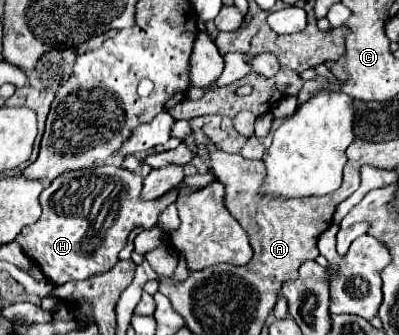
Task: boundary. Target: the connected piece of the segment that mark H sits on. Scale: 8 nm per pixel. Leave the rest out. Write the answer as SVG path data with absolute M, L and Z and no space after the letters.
M101 165L69 171L51 181L41 193L41 217L21 229L17 243L37 261L43 275L55 285L81 281L109 271L119 261L119 251L127 245L129 233L137 227L153 229L159 215L177 201L179 191L169 189L157 199L143 201L143 177L123 167Z

